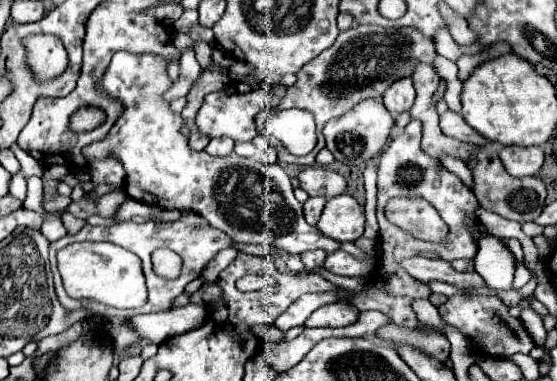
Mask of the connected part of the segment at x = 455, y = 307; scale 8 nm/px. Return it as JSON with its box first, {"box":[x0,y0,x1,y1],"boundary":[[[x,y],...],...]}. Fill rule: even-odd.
{"box":[438,293,534,357],"boundary":[[[458,293],[448,297],[444,305],[438,307],[438,313],[446,325],[456,327],[462,335],[472,339],[472,349],[478,349],[478,353],[486,357],[512,357],[514,353],[530,353],[534,347],[534,341],[530,345],[530,337],[518,317],[512,317],[508,313],[508,307],[502,303],[498,297],[488,297],[488,295],[468,295],[468,293]],[[510,319],[514,327],[510,325]]]}

